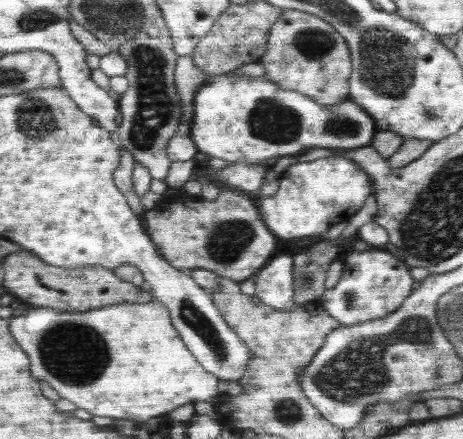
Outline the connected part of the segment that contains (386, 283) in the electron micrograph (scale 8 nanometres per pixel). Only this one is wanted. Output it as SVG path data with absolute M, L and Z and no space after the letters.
M370 245L369 250L360 252L351 246L340 258L344 266L342 277L333 288L325 290L321 301L326 312L342 325L352 326L384 318L394 312L414 290L410 268L384 248Z

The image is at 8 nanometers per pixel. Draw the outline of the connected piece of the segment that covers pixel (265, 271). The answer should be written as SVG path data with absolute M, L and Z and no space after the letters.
M278 252L255 276L254 295L278 310L296 307L293 287L294 262L290 252Z

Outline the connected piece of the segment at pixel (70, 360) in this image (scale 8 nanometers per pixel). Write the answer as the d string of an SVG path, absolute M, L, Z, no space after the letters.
M155 299L146 303L115 304L94 312L27 306L26 314L9 319L9 331L28 356L33 377L37 381L44 380L58 396L93 416L144 422L171 413L178 406L210 400L218 392L220 379L206 371L192 356L172 326L168 308Z

